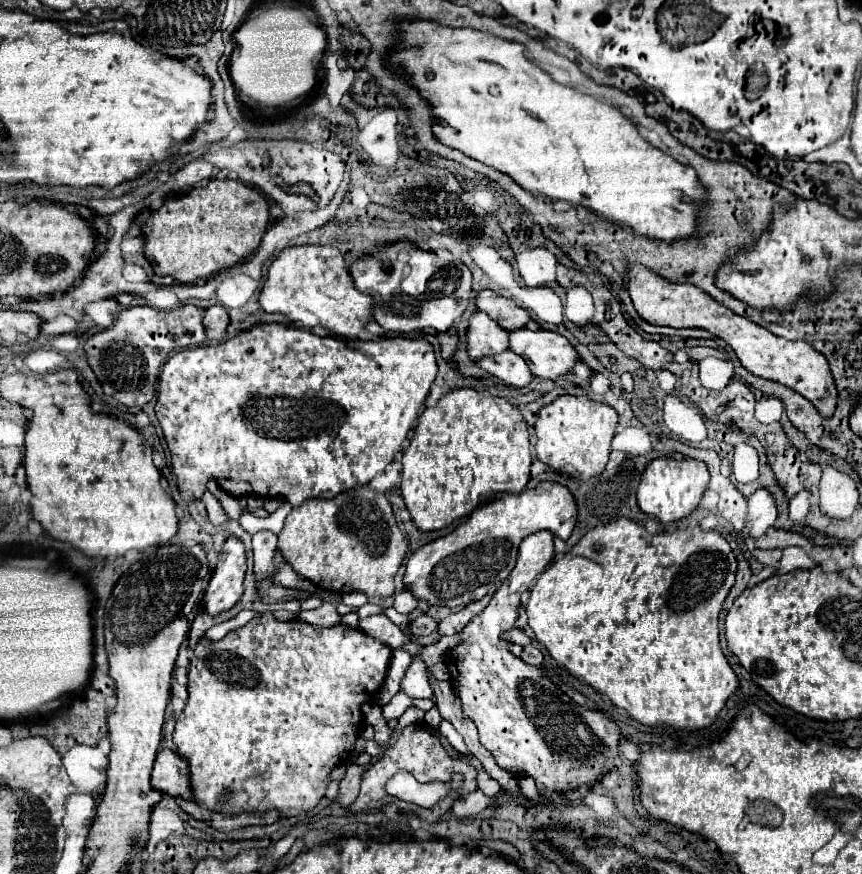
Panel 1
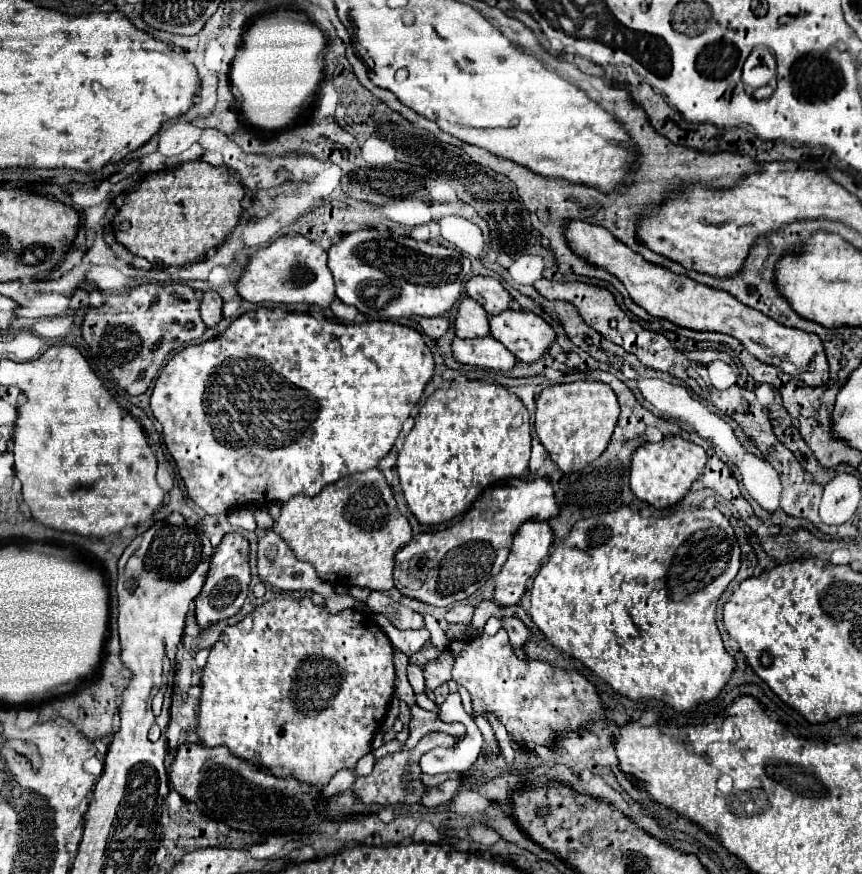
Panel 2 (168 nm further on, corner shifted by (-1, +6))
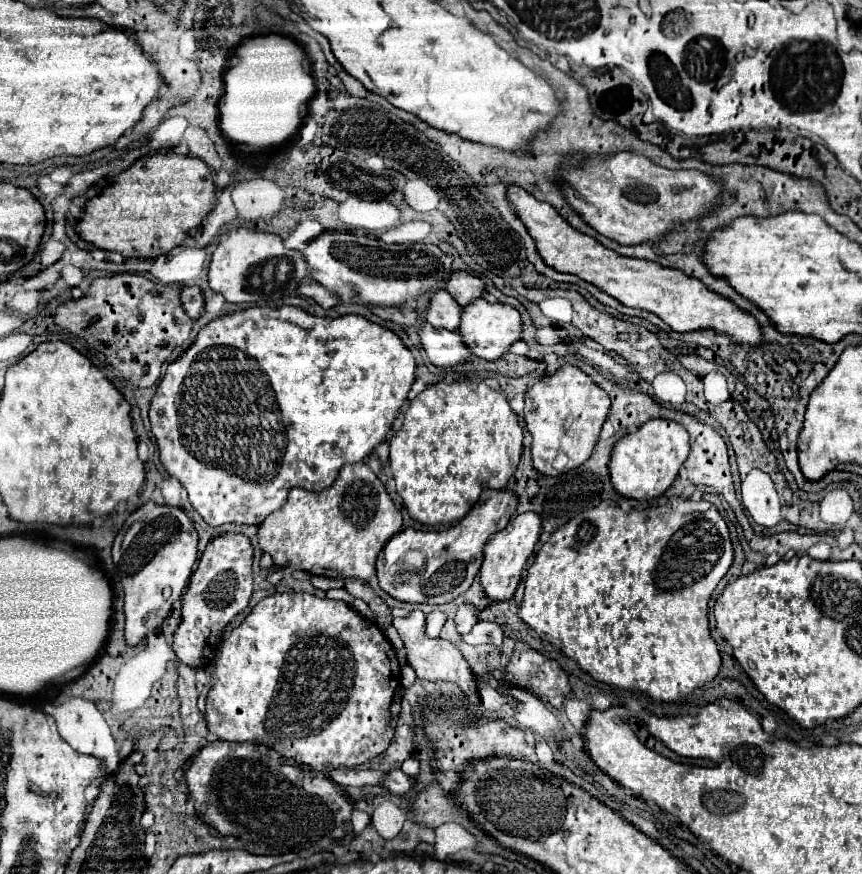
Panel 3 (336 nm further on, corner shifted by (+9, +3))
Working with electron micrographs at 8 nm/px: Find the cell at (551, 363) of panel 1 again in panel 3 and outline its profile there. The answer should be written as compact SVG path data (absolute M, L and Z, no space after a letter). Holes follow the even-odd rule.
M479 298L479 300L473 300L471 304L467 304L467 308L463 308L461 324L459 324L457 332L461 334L463 344L477 358L497 360L501 354L505 354L509 350L509 346L515 340L519 340L519 336L521 336L521 316L513 306L491 304L485 298Z

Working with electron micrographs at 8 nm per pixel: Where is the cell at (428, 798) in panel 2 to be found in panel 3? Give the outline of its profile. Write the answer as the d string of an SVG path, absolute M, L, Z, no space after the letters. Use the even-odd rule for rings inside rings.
M393 768L379 786L387 788L391 794L401 794L403 796L403 794L409 794L409 790L411 790L411 778L405 776L401 770Z

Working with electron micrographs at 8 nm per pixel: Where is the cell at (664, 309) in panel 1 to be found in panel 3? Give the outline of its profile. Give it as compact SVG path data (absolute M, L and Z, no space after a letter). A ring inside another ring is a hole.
M519 186L507 188L507 200L515 212L515 216L525 224L529 236L535 240L535 248L543 262L557 272L567 272L583 278L593 284L601 292L613 296L623 306L641 308L655 312L663 322L667 322L675 332L691 332L697 328L713 328L719 334L727 334L737 342L747 342L749 346L761 342L761 328L757 320L739 310L731 300L711 292L703 282L685 276L681 270L665 268L655 262L635 260L619 256L611 252L595 238L581 234L573 226L569 226L551 204L543 204L535 200L529 192Z

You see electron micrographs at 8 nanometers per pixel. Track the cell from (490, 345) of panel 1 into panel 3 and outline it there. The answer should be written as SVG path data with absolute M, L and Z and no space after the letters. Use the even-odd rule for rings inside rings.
M439 290L429 300L425 320L437 328L455 330L461 322L461 306L453 300L453 296L447 290Z

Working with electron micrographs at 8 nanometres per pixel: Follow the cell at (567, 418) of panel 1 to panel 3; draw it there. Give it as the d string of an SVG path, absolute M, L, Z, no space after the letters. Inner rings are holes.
M561 366L555 374L537 380L525 394L525 422L533 436L533 468L547 476L563 474L581 466L593 452L599 432L609 414L609 396L581 368Z

